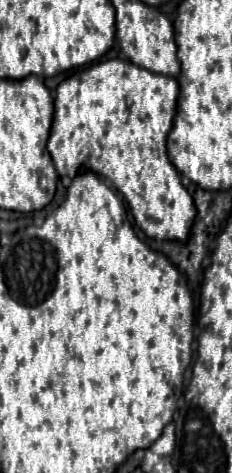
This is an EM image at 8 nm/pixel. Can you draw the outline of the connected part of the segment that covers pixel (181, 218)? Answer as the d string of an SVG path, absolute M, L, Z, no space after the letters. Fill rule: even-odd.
M120 59L94 63L58 85L48 151L60 177L74 179L80 171L102 175L116 191L122 193L130 205L136 225L150 239L186 243L192 235L196 205L182 185L176 167L172 167L164 143L164 139L168 139L168 131L172 131L172 115L176 115L176 91L180 91L180 87L174 77L150 73L134 63Z

